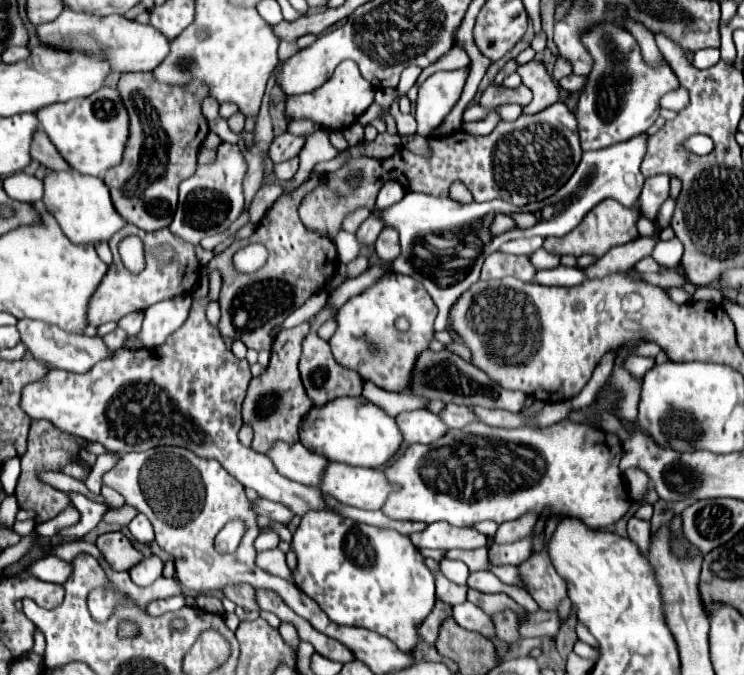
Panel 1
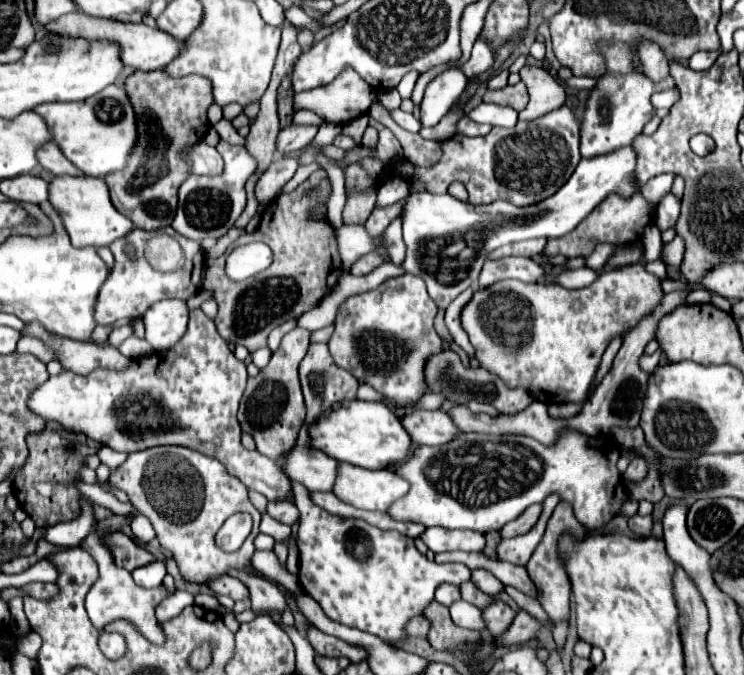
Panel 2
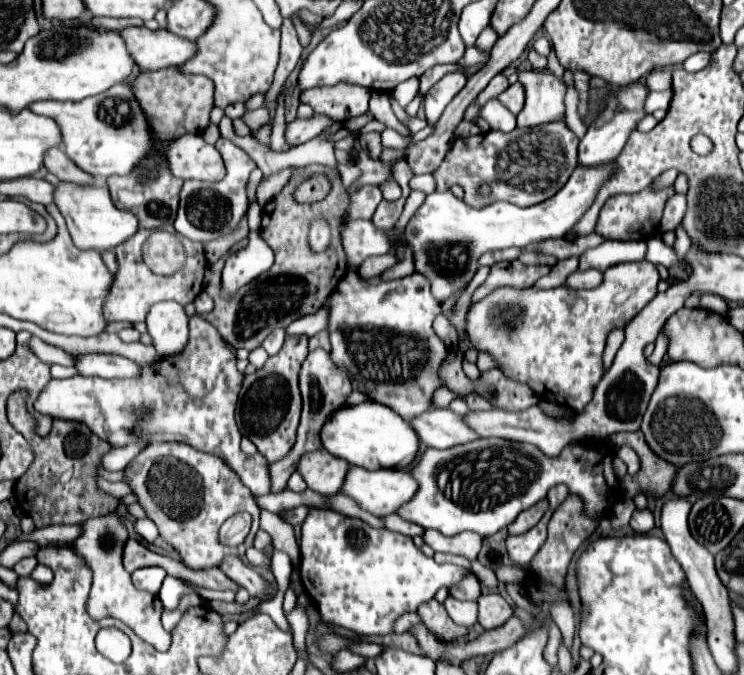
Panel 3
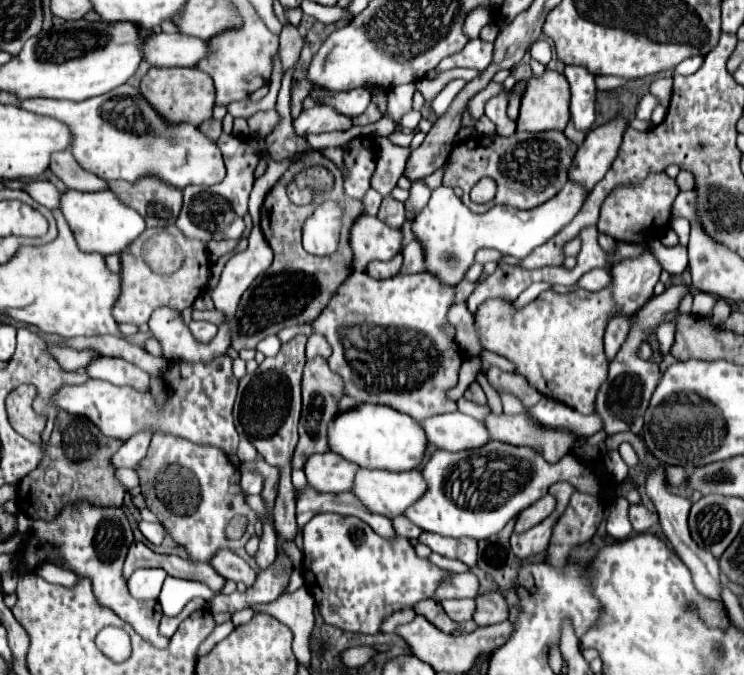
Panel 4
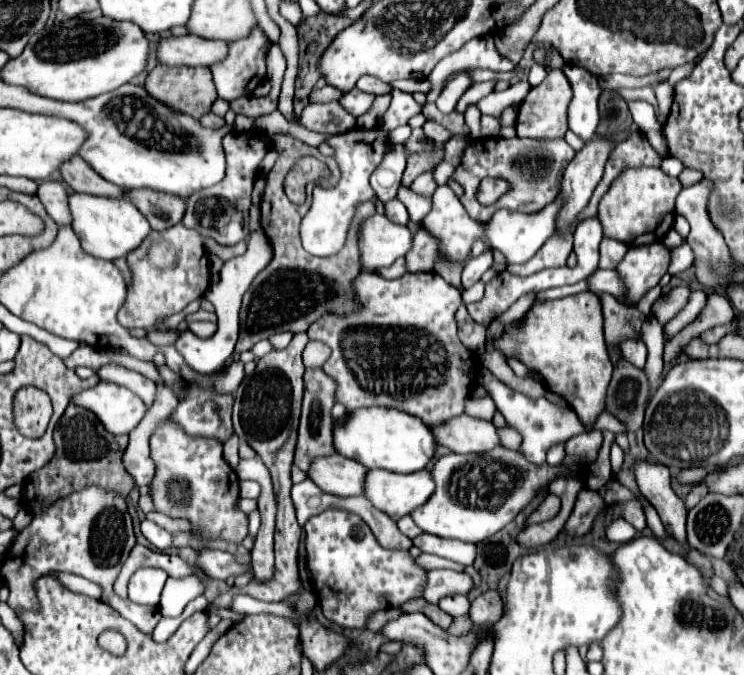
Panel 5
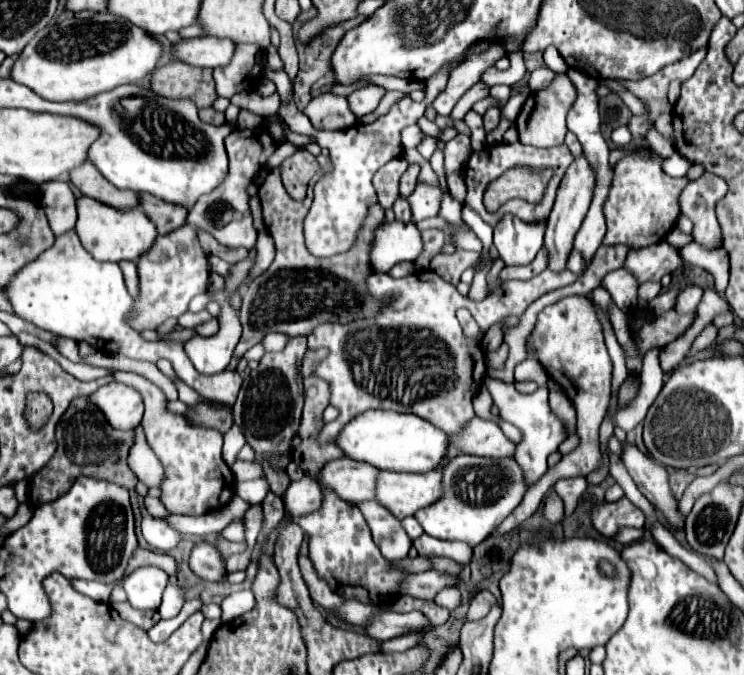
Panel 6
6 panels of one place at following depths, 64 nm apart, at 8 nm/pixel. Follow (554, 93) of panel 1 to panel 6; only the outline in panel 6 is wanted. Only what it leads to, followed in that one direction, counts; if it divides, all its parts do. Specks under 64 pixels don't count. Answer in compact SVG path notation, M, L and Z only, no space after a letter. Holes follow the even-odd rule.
M566 74L556 76L556 84L544 92L534 92L522 106L522 112L516 118L516 128L520 134L520 142L536 148L552 148L564 144L564 136L568 132L566 128L566 114L572 108L578 92L572 80Z

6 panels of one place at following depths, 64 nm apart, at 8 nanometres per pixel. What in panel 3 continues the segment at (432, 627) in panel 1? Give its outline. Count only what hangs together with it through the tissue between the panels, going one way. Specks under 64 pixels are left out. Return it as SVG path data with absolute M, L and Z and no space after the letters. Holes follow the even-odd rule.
M406 612L394 622L394 632L408 632L416 622L420 622L420 616L416 612Z

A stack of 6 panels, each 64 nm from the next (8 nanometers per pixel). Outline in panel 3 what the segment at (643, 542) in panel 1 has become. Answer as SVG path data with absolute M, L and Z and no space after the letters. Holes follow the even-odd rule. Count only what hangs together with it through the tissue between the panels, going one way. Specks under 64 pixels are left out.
M634 510L632 520L630 520L630 528L638 534L646 534L654 528L654 514L650 510Z

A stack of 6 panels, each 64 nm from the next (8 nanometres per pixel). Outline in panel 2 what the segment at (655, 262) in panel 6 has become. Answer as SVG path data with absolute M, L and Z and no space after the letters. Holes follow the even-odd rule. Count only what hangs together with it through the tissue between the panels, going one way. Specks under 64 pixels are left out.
M644 262L610 268L600 274L596 284L580 290L568 290L560 284L544 286L538 282L524 284L516 280L502 280L500 284L492 284L492 288L474 292L472 300L462 310L462 326L470 336L472 346L476 348L476 358L480 360L480 364L490 372L496 372L510 388L524 386L530 392L536 392L532 396L548 406L566 402L584 404L590 396L592 382L596 378L600 358L608 342L614 336L624 336L632 326L636 326L638 320L660 302L660 296L660 278L648 272ZM502 340L508 340L508 344L516 344L516 340L526 342L518 346L508 346Z

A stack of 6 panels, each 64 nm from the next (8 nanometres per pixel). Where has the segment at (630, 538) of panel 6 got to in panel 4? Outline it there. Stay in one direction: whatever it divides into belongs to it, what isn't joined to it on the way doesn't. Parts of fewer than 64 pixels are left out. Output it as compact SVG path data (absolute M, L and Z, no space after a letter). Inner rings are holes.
M618 498L612 506L610 506L610 516L608 516L608 524L606 530L614 540L626 540L634 530L628 522L628 502L624 498Z

